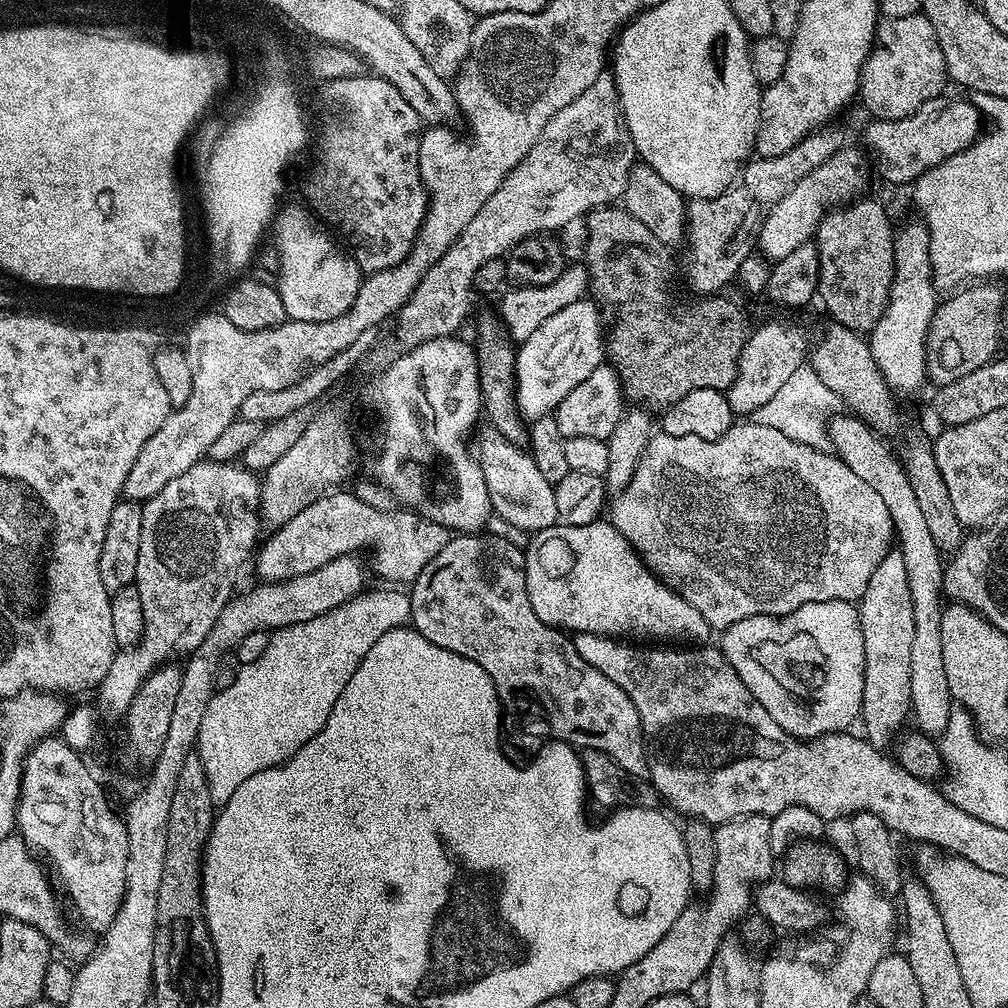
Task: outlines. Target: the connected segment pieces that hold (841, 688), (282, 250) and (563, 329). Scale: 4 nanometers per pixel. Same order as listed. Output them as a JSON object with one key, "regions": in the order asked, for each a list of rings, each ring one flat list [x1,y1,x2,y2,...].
{"regions":[[[831,600,830,602,810,602,798,610,794,610,785,616,747,616,742,622,734,622,730,627,723,629,724,636,718,641,718,647,724,653,726,662,730,664,738,674,738,678,746,684,746,690,766,706,766,714,782,726,797,740,805,742,814,740,818,736,825,736,828,732,842,732,851,729,852,723,857,723,862,706,862,686,864,685,864,643,862,642,862,626,860,625,860,614,855,603,847,600]],[[303,207,283,208,275,217,274,230,276,252,280,255,278,287,285,317,302,322,326,322,346,314,360,289,360,268,332,245,333,237,323,227,312,225,313,217]],[[588,298,570,302,570,306,546,318,546,322,516,348,516,406,525,421,555,413,562,398,605,363,606,324,604,328,604,320,595,306]]]}

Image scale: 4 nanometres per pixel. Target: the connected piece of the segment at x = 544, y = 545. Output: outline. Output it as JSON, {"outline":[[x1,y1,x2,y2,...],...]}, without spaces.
{"outline":[[557,522,552,528,542,529,531,537,532,540,528,544,528,548,523,549,524,554,524,577,526,578,526,590,530,598,530,606,534,606,534,614,542,622,546,622,552,628,563,630,568,634,577,632,593,632,594,634,602,634,613,638,632,638,628,636,649,636,652,642,671,642,676,646,704,646,709,643,708,635,713,635,713,628,708,625,706,618,702,618,702,614,698,614,698,610,694,610,694,606,690,606,690,602,686,602,678,593,672,592,655,572,651,572,648,567,640,561,639,556,632,551,632,547,628,545,628,540,616,527,610,522,597,522,595,524,587,524,586,526,570,526,569,524,561,524]]}

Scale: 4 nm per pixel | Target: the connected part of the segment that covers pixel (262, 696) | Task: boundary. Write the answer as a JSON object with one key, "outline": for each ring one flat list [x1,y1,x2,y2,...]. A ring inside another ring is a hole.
{"outline":[[396,586,384,587,388,588,376,588,373,592,365,590,359,596,355,596,350,602,346,602,326,614,318,614,318,618,310,618,310,622,302,622,294,626,275,629,270,636,272,641,269,644,267,641,260,657,257,660,247,661,237,671,234,682,226,689,217,691,213,695,212,701,206,706,206,714,202,718,198,741,198,755,202,762,202,770,206,770,206,786,210,786,210,798,213,805,222,806,226,802,230,802,234,790,238,790,238,786,242,786,242,782,246,782,246,778,254,778,254,774,258,774,262,770,277,768,280,764,286,763,298,750,302,750,302,746,306,746,306,742,310,742,310,738,314,738,314,734,318,734,318,730,322,730,322,726,326,726,326,718,330,718,330,710,334,710,334,702,338,702,338,694,342,694,342,690,346,690,346,682,350,682,350,678,354,678,354,670,358,670,358,666,362,662,362,658,366,658,370,646,374,646,374,642,378,642,378,638,382,638,382,634,386,634,395,628,405,627,411,621,411,595,407,591,399,592,396,589,399,587]]}

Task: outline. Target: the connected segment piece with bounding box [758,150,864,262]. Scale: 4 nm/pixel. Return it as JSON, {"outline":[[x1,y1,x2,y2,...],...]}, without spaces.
{"outline":[[837,151,826,162,818,166,818,170,810,170,798,186,794,186,768,212,768,217,760,226,758,248,765,260,775,262,786,258,798,246,809,243,815,237,816,227,820,219,829,210,859,197,864,188,864,168,860,160,852,152]]}

